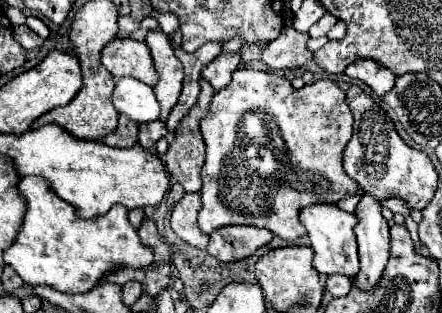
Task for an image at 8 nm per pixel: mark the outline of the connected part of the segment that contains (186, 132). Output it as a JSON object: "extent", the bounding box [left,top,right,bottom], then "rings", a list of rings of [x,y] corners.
{"extent":[165,80,215,192],"rings":[[[201,80],[199,84],[201,84],[199,100],[189,110],[189,114],[181,120],[181,124],[179,124],[179,128],[175,132],[173,144],[169,146],[169,150],[165,154],[167,172],[171,174],[173,180],[177,180],[185,188],[185,192],[199,192],[201,190],[201,168],[203,168],[203,160],[205,160],[205,144],[203,144],[203,136],[199,132],[199,120],[203,120],[203,116],[207,116],[207,106],[211,104],[211,98],[215,94],[215,90],[205,80]]]}

